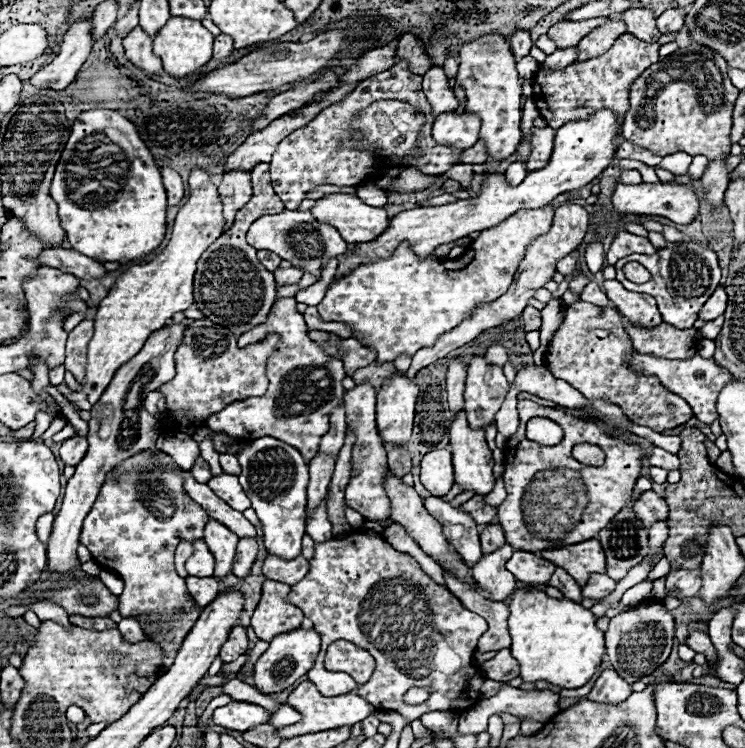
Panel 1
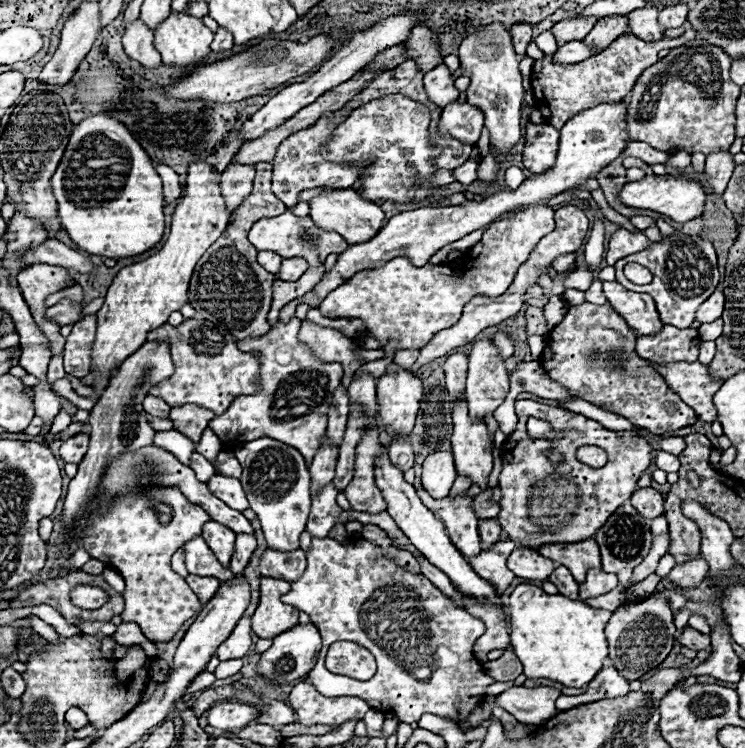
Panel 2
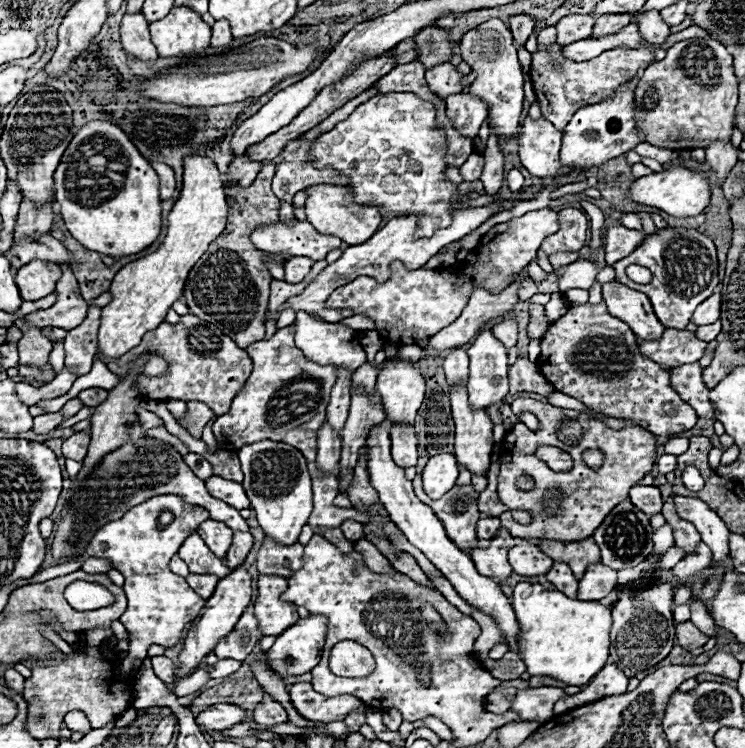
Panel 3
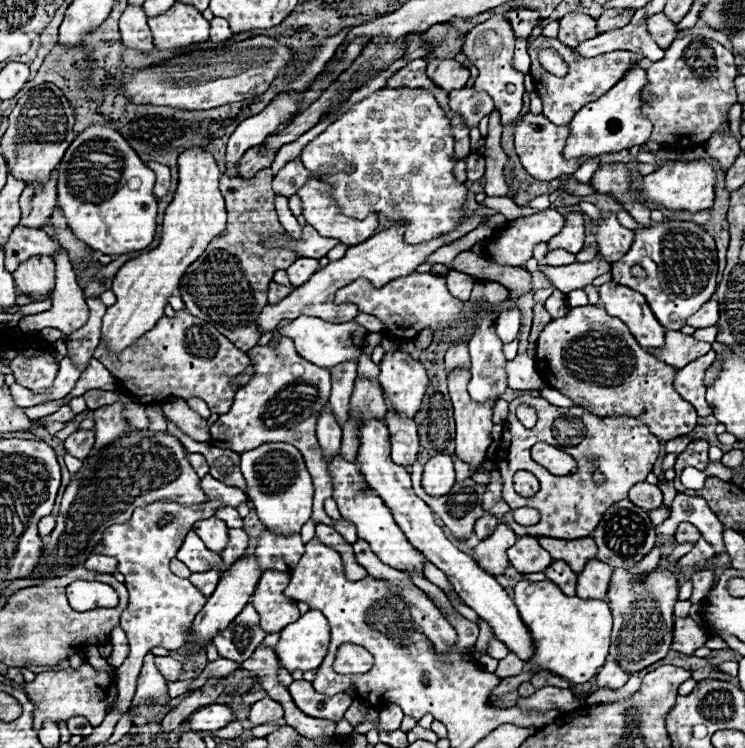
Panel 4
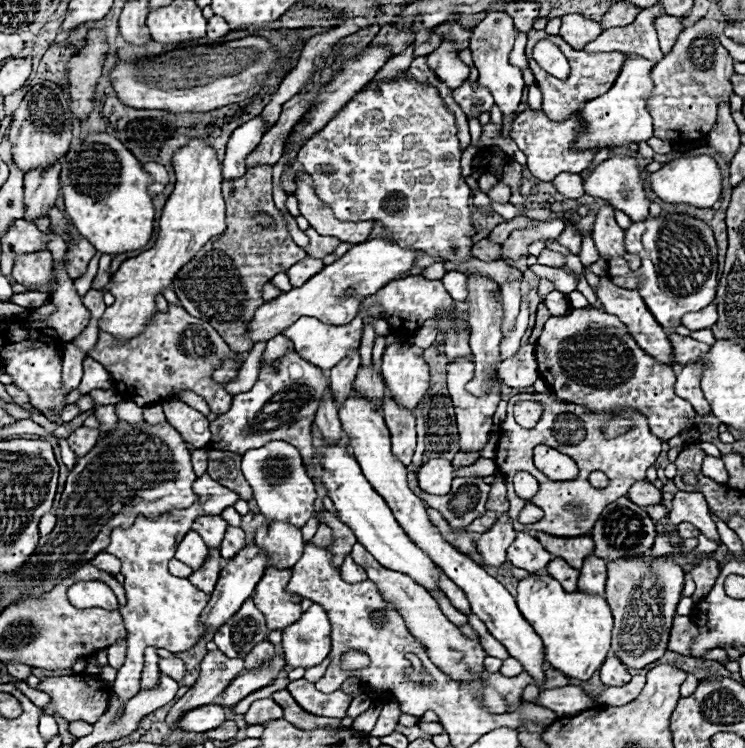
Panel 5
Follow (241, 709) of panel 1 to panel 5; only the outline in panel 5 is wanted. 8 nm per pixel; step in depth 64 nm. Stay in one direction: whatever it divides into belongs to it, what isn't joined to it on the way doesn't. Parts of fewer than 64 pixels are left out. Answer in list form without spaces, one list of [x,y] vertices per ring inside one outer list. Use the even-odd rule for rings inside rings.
[[[208,704],[208,706],[200,706],[196,710],[190,710],[188,714],[182,714],[182,718],[176,722],[176,726],[186,732],[208,732],[208,730],[218,728],[224,720],[226,720],[226,708]]]

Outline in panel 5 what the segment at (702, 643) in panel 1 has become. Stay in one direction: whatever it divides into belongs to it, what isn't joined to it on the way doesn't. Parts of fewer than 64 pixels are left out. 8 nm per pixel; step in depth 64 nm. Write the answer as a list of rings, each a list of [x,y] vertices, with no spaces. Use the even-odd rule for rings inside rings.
[[[676,616],[672,630],[670,630],[670,640],[668,640],[668,650],[688,656],[690,650],[690,640],[698,634],[694,622],[688,616]]]

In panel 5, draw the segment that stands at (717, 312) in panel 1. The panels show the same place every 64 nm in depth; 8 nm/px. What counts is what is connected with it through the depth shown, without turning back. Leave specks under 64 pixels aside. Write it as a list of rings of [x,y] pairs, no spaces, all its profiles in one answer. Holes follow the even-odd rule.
[[[710,304],[704,310],[698,312],[690,312],[682,316],[682,326],[686,326],[688,330],[702,330],[702,328],[710,328],[712,322],[716,322],[716,306]]]

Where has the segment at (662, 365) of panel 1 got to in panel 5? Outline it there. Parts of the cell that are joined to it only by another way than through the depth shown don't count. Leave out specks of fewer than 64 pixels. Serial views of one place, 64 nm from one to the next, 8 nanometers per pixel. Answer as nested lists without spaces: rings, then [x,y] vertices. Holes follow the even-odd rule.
[[[700,364],[684,366],[682,372],[678,374],[678,380],[676,380],[676,394],[680,398],[688,400],[694,406],[694,410],[704,416],[710,412],[710,406],[700,390],[700,370],[702,370]]]

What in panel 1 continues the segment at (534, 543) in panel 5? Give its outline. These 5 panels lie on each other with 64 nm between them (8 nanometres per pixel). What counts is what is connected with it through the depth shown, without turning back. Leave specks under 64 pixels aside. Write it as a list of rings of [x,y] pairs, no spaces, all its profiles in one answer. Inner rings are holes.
[[[516,550],[512,558],[506,562],[506,568],[524,584],[528,586],[538,586],[546,584],[548,578],[554,574],[556,566],[536,552],[526,552],[526,550]]]

